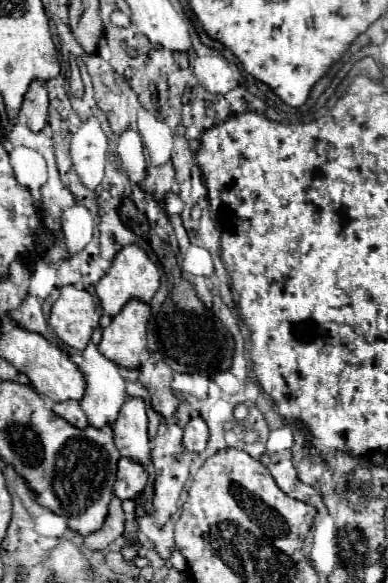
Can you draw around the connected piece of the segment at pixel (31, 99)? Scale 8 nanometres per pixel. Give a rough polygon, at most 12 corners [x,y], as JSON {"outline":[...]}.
{"outline":[[33,80],[23,96],[21,116],[35,132],[47,122],[47,90]]}

